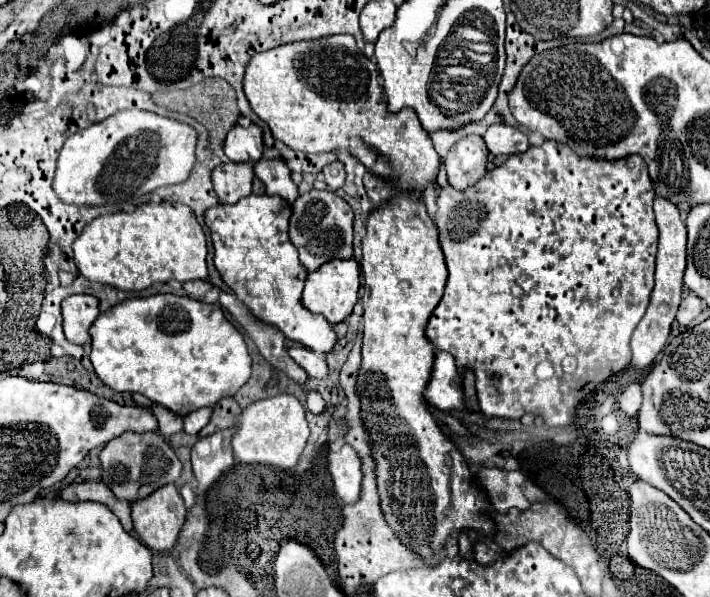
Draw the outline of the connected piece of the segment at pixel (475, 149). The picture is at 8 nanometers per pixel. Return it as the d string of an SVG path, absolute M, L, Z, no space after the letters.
M480 135L462 137L444 159L448 169L448 183L460 191L470 187L486 173L486 161L488 149L484 139Z

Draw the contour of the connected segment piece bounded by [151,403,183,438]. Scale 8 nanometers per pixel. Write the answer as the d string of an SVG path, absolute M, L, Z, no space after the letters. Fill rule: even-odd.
M154 403L151 410L158 419L159 432L166 438L183 429L183 419L179 415L168 411L166 407Z

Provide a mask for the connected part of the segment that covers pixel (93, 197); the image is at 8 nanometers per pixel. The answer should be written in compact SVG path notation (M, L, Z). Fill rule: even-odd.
M118 111L116 115L70 135L60 151L54 191L64 203L104 205L132 201L162 185L188 179L196 161L196 131L150 111Z

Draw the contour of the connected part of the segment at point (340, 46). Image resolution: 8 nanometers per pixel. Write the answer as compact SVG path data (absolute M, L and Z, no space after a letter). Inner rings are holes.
M330 35L330 37L322 37L322 39L294 41L294 43L284 43L284 45L278 45L274 49L268 49L264 53L256 53L250 59L250 63L246 65L242 85L244 85L244 95L246 95L252 111L270 127L272 137L278 139L278 141L282 141L290 149L296 149L296 151L302 151L302 153L326 153L326 151L334 151L334 149L344 149L352 157L356 157L368 171L372 171L374 175L378 175L378 177L382 177L382 179L398 185L400 191L416 191L416 193L420 193L420 191L424 191L428 187L428 183L434 183L434 179L438 175L440 157L438 157L438 153L432 147L430 135L420 125L418 115L412 109L404 109L404 111L398 111L398 113L388 111L388 103L384 99L384 87L382 87L382 79L380 79L378 67L356 47L356 39L352 35Z

